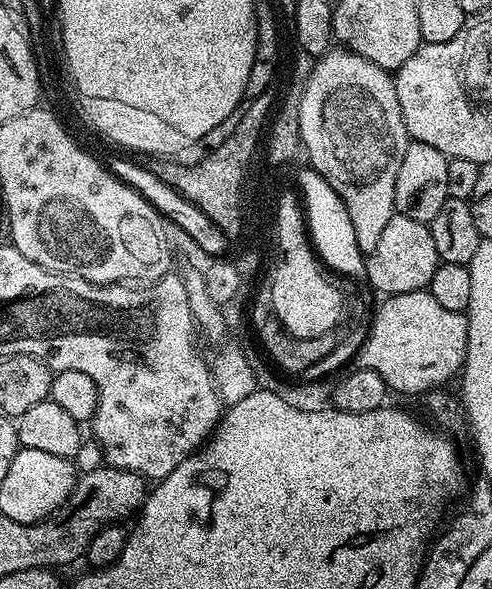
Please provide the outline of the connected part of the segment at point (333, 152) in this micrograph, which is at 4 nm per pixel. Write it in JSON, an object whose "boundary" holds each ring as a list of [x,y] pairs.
{"boundary":[[[330,48],[314,64],[305,83],[302,106],[299,107],[299,127],[308,164],[333,188],[335,195],[339,195],[343,207],[347,207],[347,215],[351,215],[351,227],[355,227],[355,243],[359,243],[359,251],[366,255],[375,251],[383,227],[387,227],[395,215],[395,175],[399,175],[399,163],[403,163],[403,155],[411,140],[399,107],[397,82],[390,70],[381,69],[350,49]]]}

